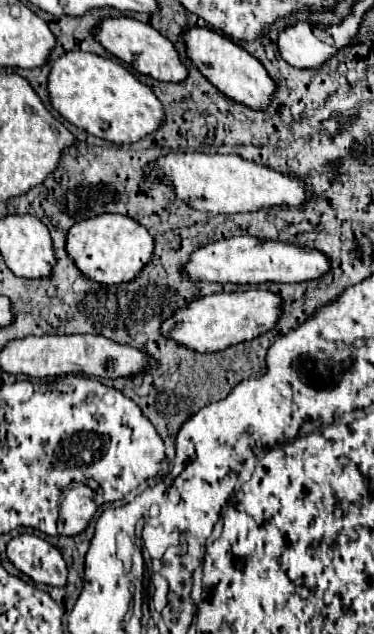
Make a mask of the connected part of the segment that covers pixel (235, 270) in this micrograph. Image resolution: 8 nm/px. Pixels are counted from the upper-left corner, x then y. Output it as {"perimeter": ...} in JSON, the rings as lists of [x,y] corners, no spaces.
{"perimeter":[[[227,237],[195,249],[189,261],[181,267],[185,277],[193,283],[235,283],[235,285],[257,285],[257,283],[297,283],[321,277],[329,269],[329,259],[319,251],[305,251],[297,245],[281,241],[259,241],[255,237]]]}

